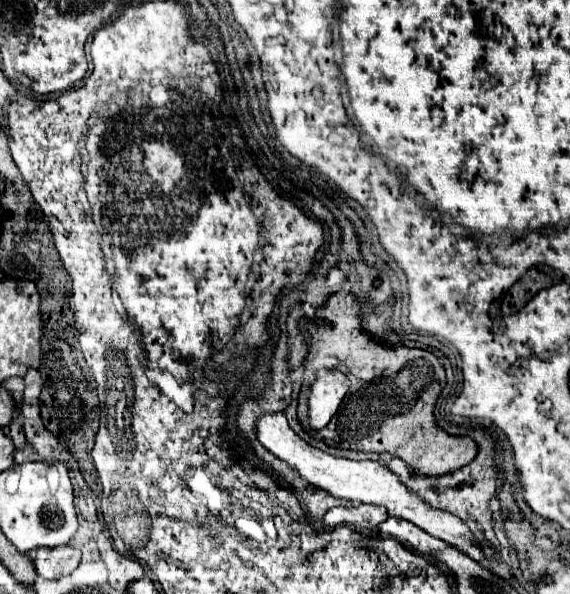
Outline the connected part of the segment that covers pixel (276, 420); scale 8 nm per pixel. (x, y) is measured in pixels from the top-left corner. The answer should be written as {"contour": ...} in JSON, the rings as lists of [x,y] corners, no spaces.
{"contour":[[[282,411],[258,417],[254,427],[256,427],[258,441],[272,455],[276,455],[284,463],[288,463],[292,469],[296,469],[298,475],[302,479],[306,479],[310,485],[314,485],[322,491],[328,491],[332,497],[338,497],[338,499],[348,499],[348,501],[356,501],[356,503],[370,503],[370,505],[386,507],[388,515],[400,517],[400,519],[406,519],[406,521],[418,525],[420,529],[424,529],[432,537],[438,537],[438,539],[450,543],[452,547],[456,547],[464,555],[472,557],[474,561],[482,559],[482,551],[480,551],[478,545],[474,545],[474,537],[472,537],[470,529],[464,525],[464,521],[460,521],[458,517],[452,517],[450,513],[440,513],[440,509],[428,507],[428,503],[424,499],[420,499],[420,497],[416,497],[416,493],[404,489],[400,479],[392,471],[388,471],[384,465],[380,465],[376,461],[350,461],[350,459],[334,457],[330,453],[324,453],[324,451],[308,445],[304,439],[300,439],[290,429],[290,425],[288,425]]]}

